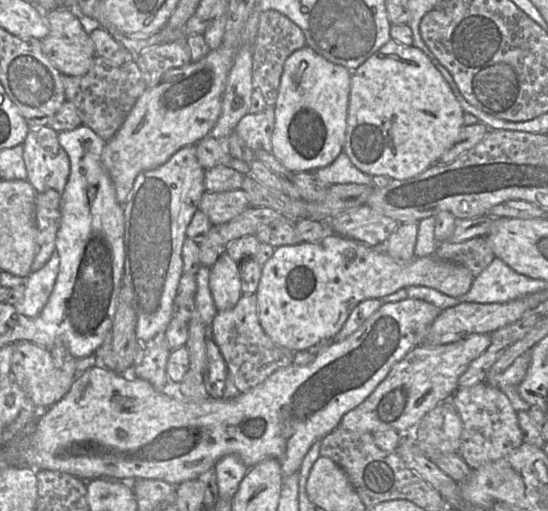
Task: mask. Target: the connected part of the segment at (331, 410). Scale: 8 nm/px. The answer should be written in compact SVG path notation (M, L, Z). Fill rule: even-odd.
M408 297L399 302L384 303L351 335L341 341L335 340L318 352L311 363L303 366L292 363L280 368L263 383L230 400L212 397L204 400L176 399L157 391L144 379L126 379L114 370L94 366L79 373L65 396L39 414L30 435L16 441L23 443L23 464L37 471L68 473L83 481L144 478L163 480L177 486L197 479L215 467L222 457L236 454L248 468L267 458L275 458L285 478L299 472L305 455L315 441L334 431L342 417L362 403L397 362L423 344L441 311L431 303Z

